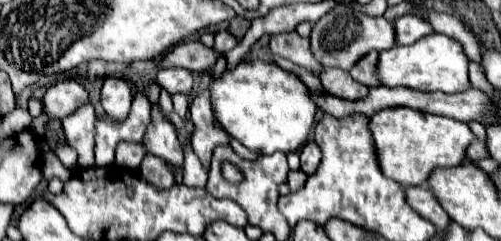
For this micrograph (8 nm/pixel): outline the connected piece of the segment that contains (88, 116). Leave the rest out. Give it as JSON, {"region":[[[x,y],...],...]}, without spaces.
{"region":[[[82,105],[72,115],[60,119],[64,131],[64,143],[76,149],[80,167],[94,165],[94,133],[96,133],[94,121],[96,121],[96,113],[92,105]]]}

